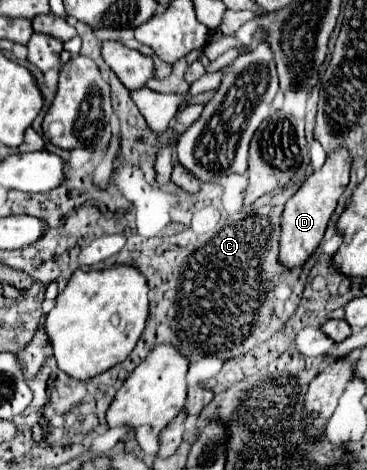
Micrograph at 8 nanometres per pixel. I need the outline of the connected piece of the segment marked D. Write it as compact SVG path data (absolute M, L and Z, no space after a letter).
M337 148L327 156L323 168L313 172L303 182L303 186L287 200L281 222L281 264L285 268L295 268L305 264L305 260L319 246L327 222L337 206L337 200L341 198L341 194L349 184L349 172L351 172L351 154L347 148Z

